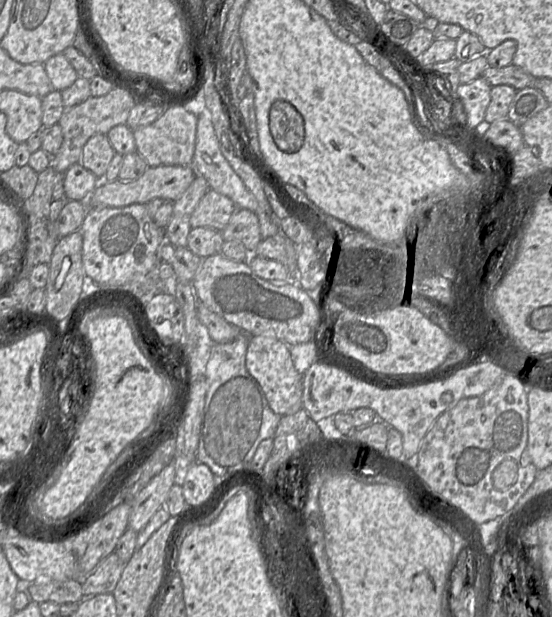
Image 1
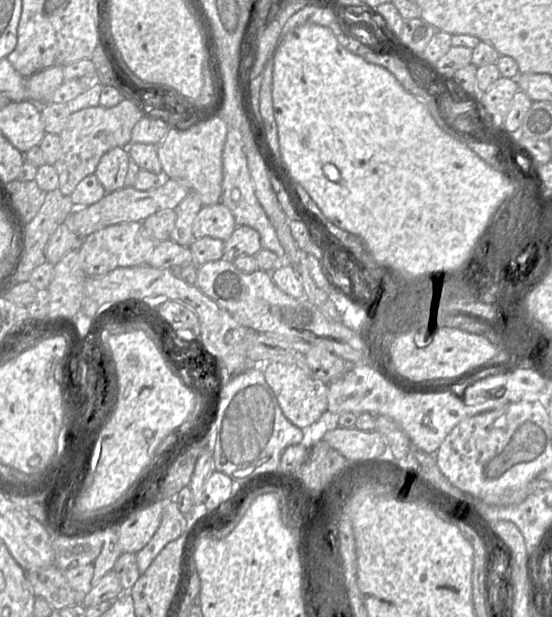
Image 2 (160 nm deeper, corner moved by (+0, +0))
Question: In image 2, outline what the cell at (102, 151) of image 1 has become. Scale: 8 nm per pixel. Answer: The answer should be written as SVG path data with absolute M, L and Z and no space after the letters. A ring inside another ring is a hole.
M127 147L112 148L101 157L94 175L106 192L116 191L125 187L129 160L130 156Z

